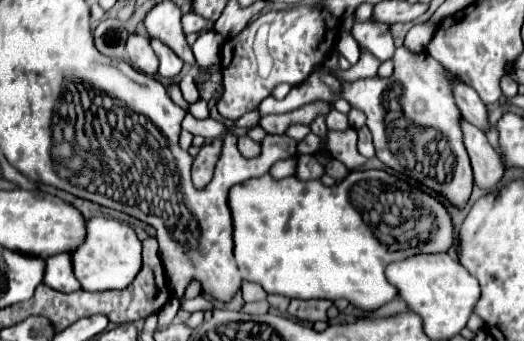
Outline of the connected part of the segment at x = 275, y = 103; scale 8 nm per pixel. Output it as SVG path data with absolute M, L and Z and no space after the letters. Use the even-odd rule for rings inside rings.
M403 46L395 50L393 54L393 74L389 78L367 78L357 82L341 82L343 92L333 94L317 74L311 74L311 78L301 84L293 86L293 90L283 98L277 100L275 96L265 98L259 104L261 116L265 114L287 114L303 104L309 104L313 100L337 100L345 98L353 108L361 110L367 116L367 128L373 134L375 144L375 156L389 166L391 170L405 174L431 192L443 194L451 206L457 210L463 210L473 188L473 170L469 164L469 156L463 146L461 138L461 112L455 106L453 94L451 94L451 76L437 60L433 60L427 52L411 54ZM413 124L423 128L427 136L421 136L419 130L413 130Z

